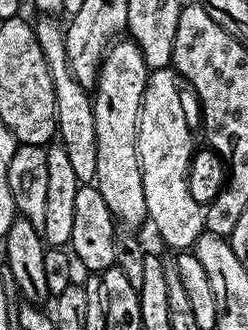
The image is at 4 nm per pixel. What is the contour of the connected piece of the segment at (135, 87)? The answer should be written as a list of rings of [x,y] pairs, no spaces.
[[[116,41],[107,49],[107,56],[99,67],[99,79],[93,88],[95,105],[95,128],[97,129],[97,173],[94,186],[101,193],[105,205],[109,205],[109,213],[116,224],[127,229],[139,229],[142,223],[148,222],[145,209],[145,184],[141,182],[141,165],[137,153],[137,137],[139,136],[139,110],[143,104],[143,94],[147,88],[149,68],[141,57],[141,49],[130,41]]]

